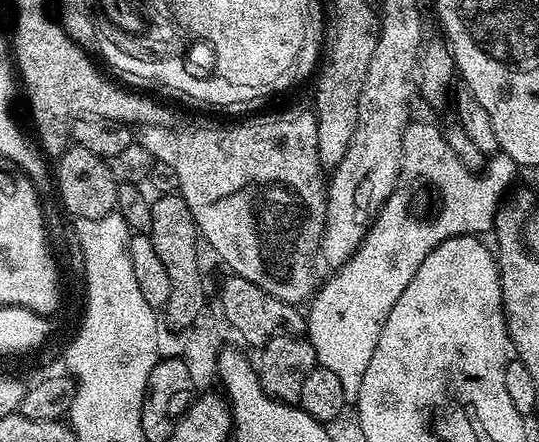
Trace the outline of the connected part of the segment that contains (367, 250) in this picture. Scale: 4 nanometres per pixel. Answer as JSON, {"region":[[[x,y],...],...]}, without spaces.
{"region":[[[411,121],[404,129],[402,142],[403,172],[407,176],[410,174],[412,178],[423,179],[424,182],[434,186],[434,191],[438,194],[438,212],[431,219],[421,219],[418,215],[410,215],[409,197],[402,192],[402,189],[395,189],[366,230],[366,236],[362,238],[362,244],[358,246],[356,253],[352,253],[349,261],[337,268],[331,274],[334,276],[323,287],[321,284],[309,300],[310,311],[305,312],[305,338],[309,339],[316,353],[318,366],[336,373],[347,401],[357,400],[360,393],[360,381],[364,381],[364,369],[368,369],[368,361],[372,361],[376,341],[380,341],[380,329],[384,329],[384,321],[388,321],[388,313],[392,313],[392,305],[400,301],[400,293],[408,289],[410,276],[424,261],[424,257],[428,257],[432,249],[436,249],[449,239],[455,239],[461,235],[482,237],[485,236],[485,231],[486,234],[493,232],[494,218],[498,208],[502,206],[507,192],[515,186],[514,174],[519,174],[520,168],[512,161],[512,157],[501,153],[491,155],[487,158],[486,167],[483,168],[481,174],[469,171],[446,142],[442,130],[443,128],[438,125],[433,127],[430,123]]]}

